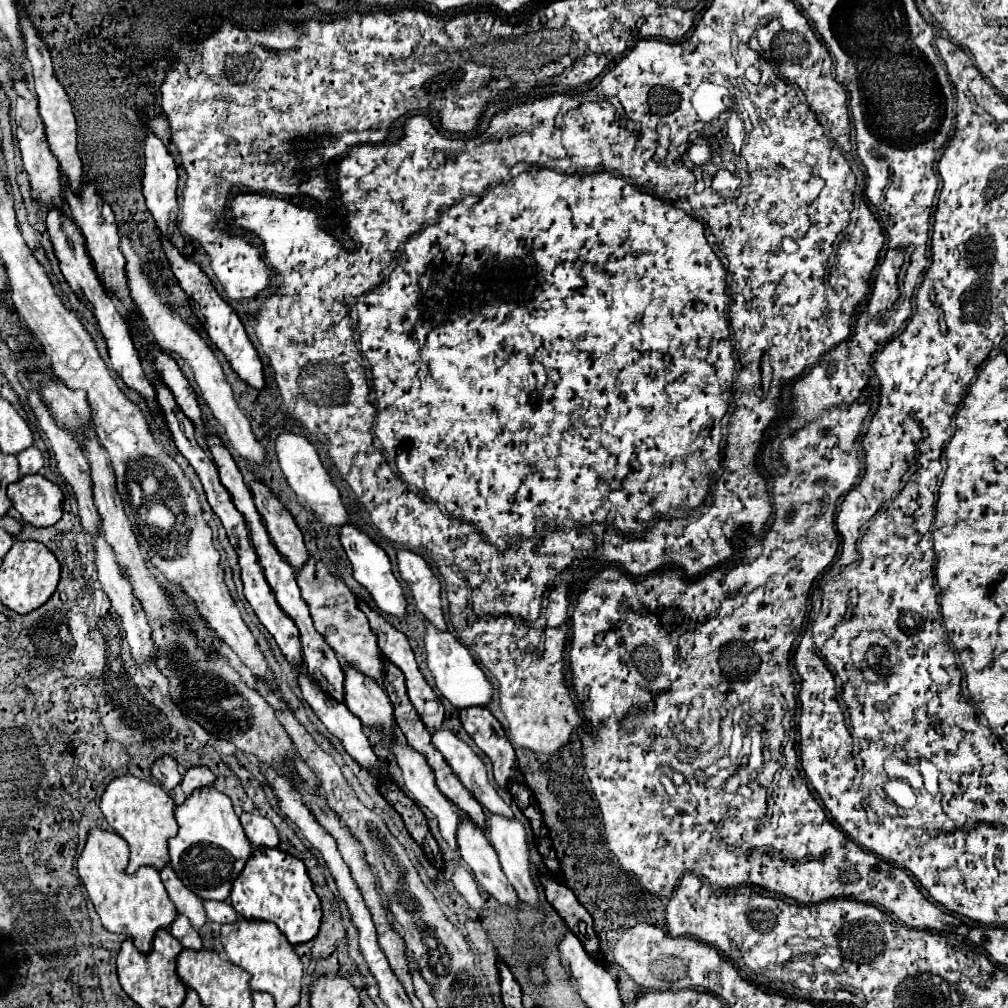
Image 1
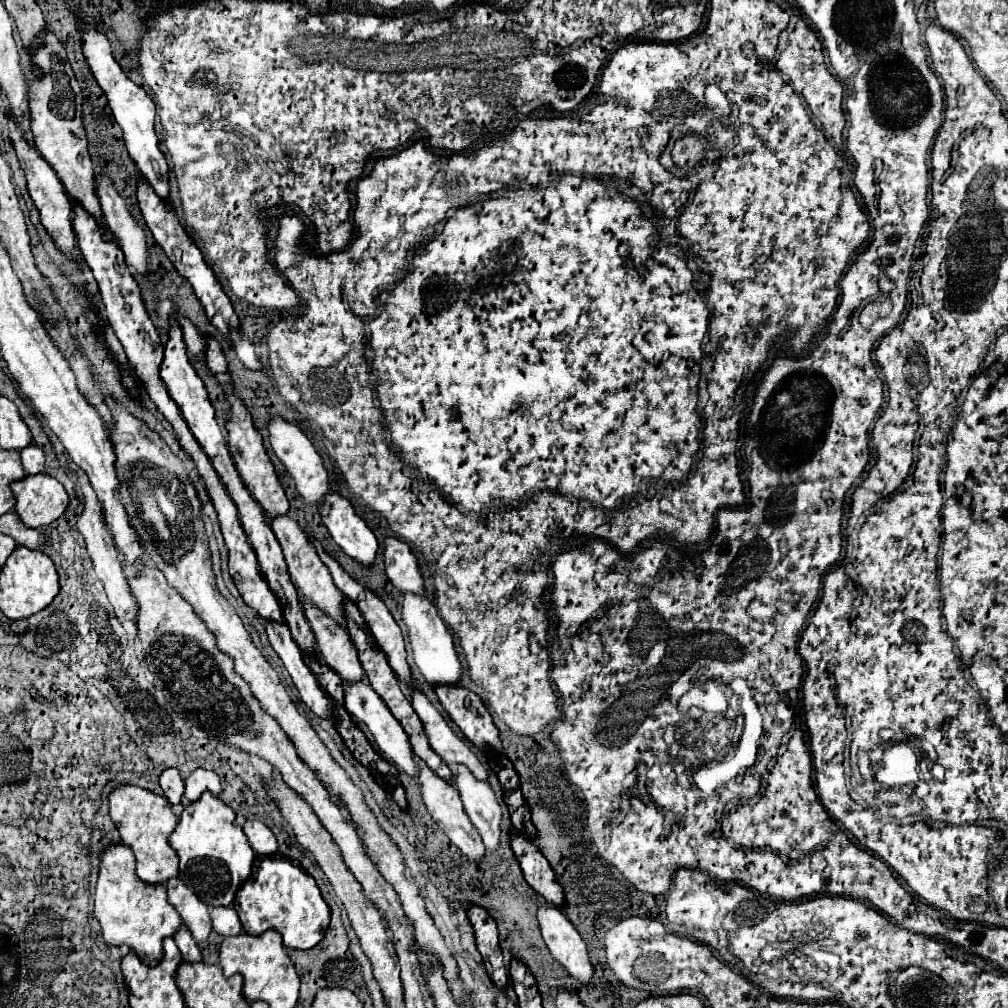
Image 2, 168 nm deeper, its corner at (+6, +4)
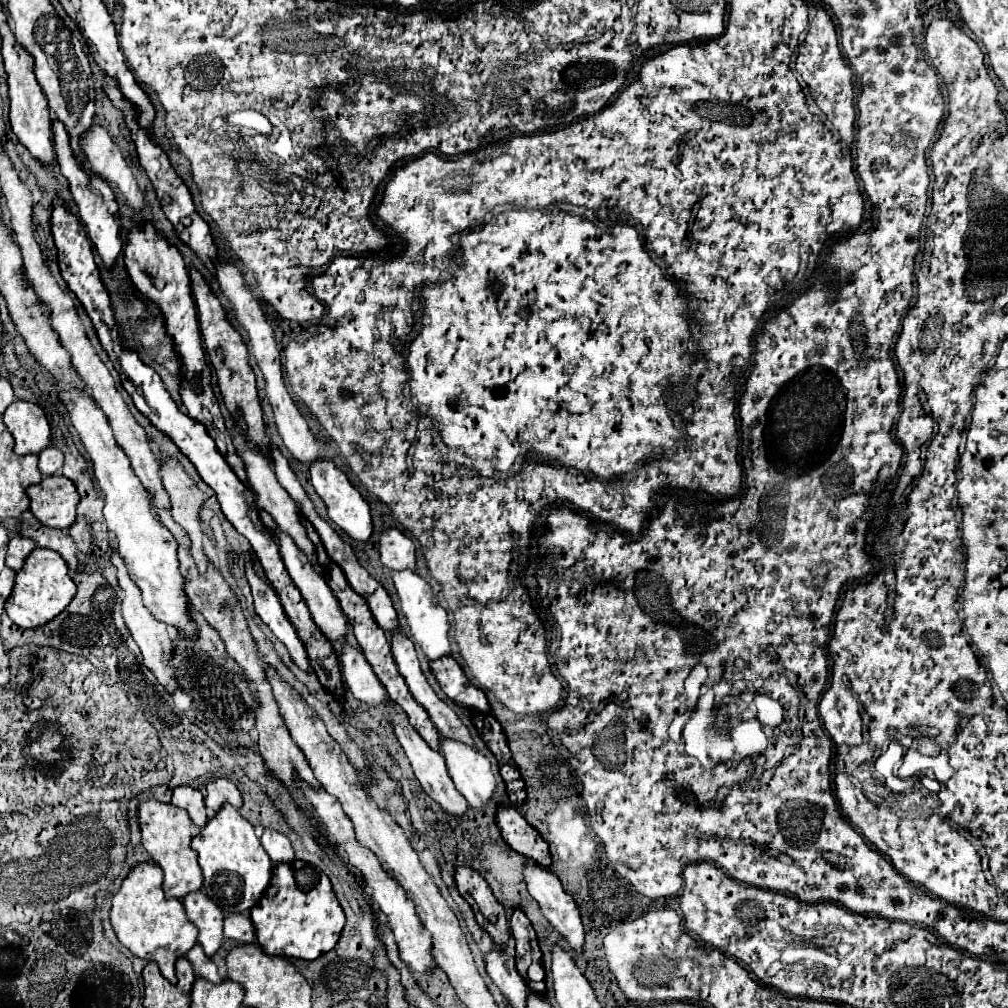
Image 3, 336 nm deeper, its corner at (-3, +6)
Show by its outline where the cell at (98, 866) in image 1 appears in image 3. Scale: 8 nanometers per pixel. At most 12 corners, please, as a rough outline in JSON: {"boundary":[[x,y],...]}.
{"boundary":[[139,863],[113,895],[111,925],[135,957],[175,983],[197,941],[161,869]]}

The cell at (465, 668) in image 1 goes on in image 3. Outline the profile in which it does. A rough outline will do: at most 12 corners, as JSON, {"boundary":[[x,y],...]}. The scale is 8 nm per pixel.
{"boundary":[[413,571],[391,573],[401,609],[429,661],[447,657],[449,619]]}

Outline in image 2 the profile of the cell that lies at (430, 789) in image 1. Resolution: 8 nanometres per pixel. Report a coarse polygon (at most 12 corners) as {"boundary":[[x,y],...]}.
{"boundary":[[364,681],[344,685],[344,705],[382,755],[418,775],[406,731]]}

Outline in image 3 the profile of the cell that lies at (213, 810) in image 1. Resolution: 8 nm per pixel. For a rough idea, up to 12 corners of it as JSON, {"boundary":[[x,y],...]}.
{"boundary":[[233,805],[193,837],[201,891],[225,937],[255,941],[247,913],[273,863]]}

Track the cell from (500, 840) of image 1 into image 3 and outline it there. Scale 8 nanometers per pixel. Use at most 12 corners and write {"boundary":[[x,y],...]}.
{"boundary":[[441,739],[447,771],[469,807],[483,811],[497,787],[491,763]]}

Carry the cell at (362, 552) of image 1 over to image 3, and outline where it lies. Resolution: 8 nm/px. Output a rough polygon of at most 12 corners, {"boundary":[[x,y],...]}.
{"boundary":[[331,461],[311,467],[311,483],[331,521],[351,539],[373,535],[369,505]]}

